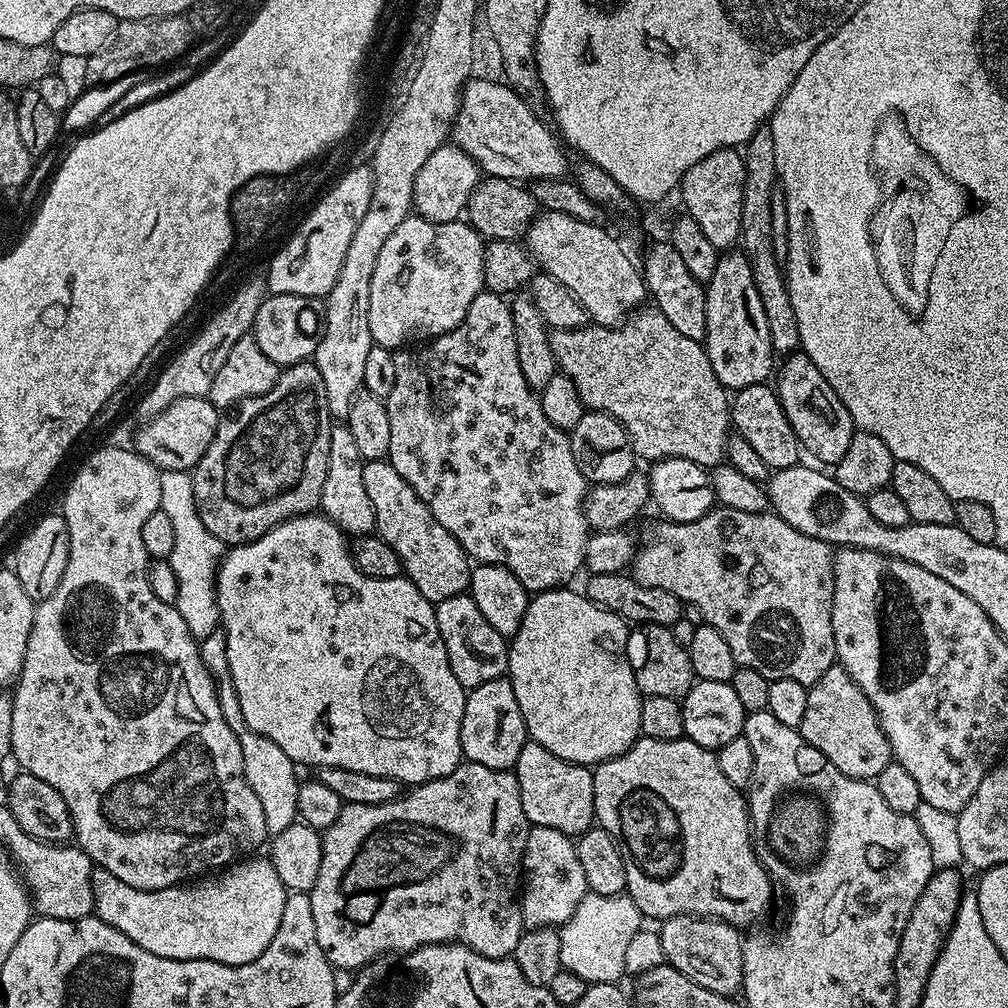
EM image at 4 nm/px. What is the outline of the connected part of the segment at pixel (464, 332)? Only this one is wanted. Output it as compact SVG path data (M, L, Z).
M479 292L470 302L470 310L466 318L452 332L437 336L423 346L412 346L407 350L397 351L394 355L394 390L386 398L388 413L390 414L390 450L386 457L410 482L410 486L430 506L430 514L454 534L454 538L462 545L473 561L482 564L497 564L506 566L510 574L514 574L522 582L522 586L529 594L549 592L552 588L567 585L568 580L576 576L576 571L584 568L586 542L590 529L584 517L584 498L588 494L589 483L584 479L582 470L578 470L578 462L574 462L574 450L569 433L564 432L546 414L542 414L540 397L532 387L522 378L522 366L518 362L518 346L516 345L516 327L512 321L512 309L509 301L501 293Z

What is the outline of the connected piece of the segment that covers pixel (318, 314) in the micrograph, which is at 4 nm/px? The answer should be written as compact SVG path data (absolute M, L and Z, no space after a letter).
M265 295L262 306L258 306L250 334L270 362L287 366L311 361L315 357L324 326L324 306L325 301L315 296Z

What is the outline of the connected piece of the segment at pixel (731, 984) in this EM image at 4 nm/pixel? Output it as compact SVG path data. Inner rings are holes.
M671 916L659 925L662 954L665 961L677 968L690 982L706 986L729 998L742 989L742 932L725 920L713 920L707 916Z

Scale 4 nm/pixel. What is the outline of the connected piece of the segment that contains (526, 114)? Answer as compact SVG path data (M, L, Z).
M469 79L464 85L463 94L460 95L460 113L456 116L455 124L452 125L451 143L458 145L466 154L470 154L470 158L480 167L485 177L515 182L561 179L567 173L564 171L568 168L568 160L564 157L565 145L558 139L557 133L551 127L548 129L536 117L535 110L528 105L529 101L507 83L495 84L492 80L476 79Z

